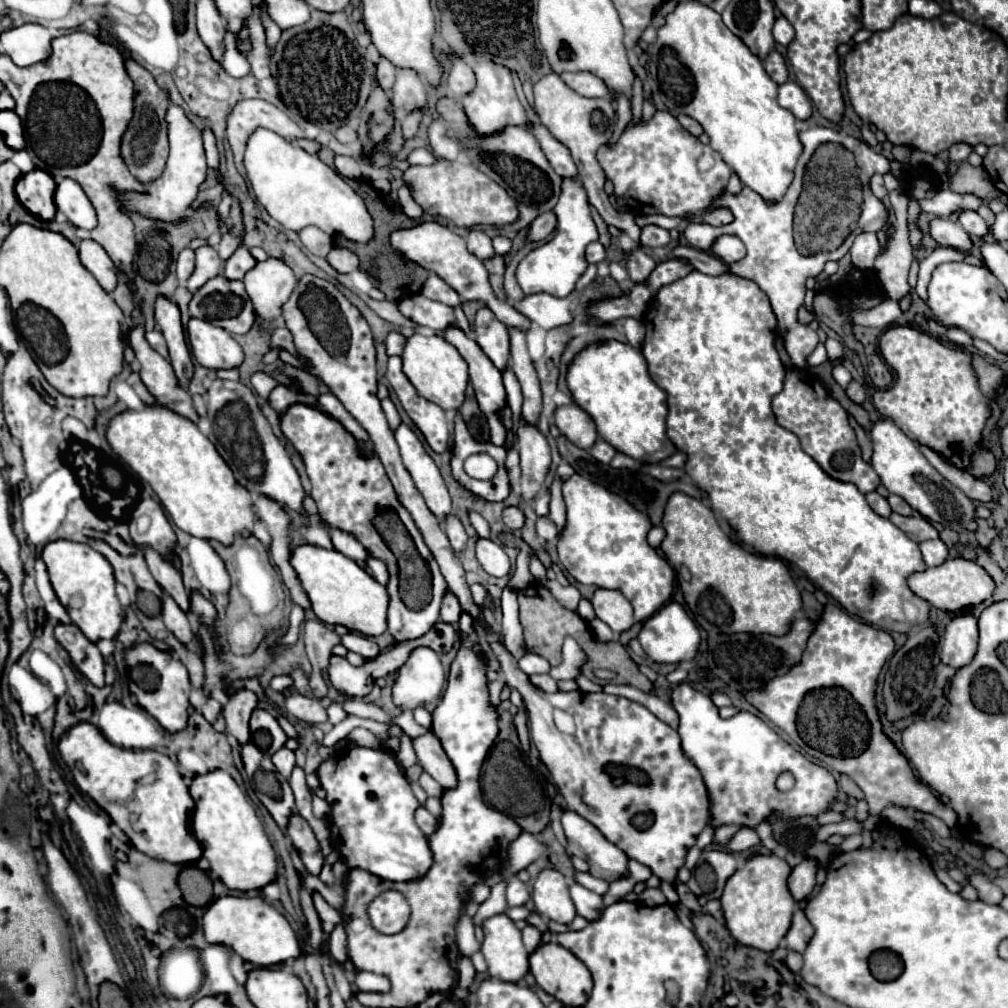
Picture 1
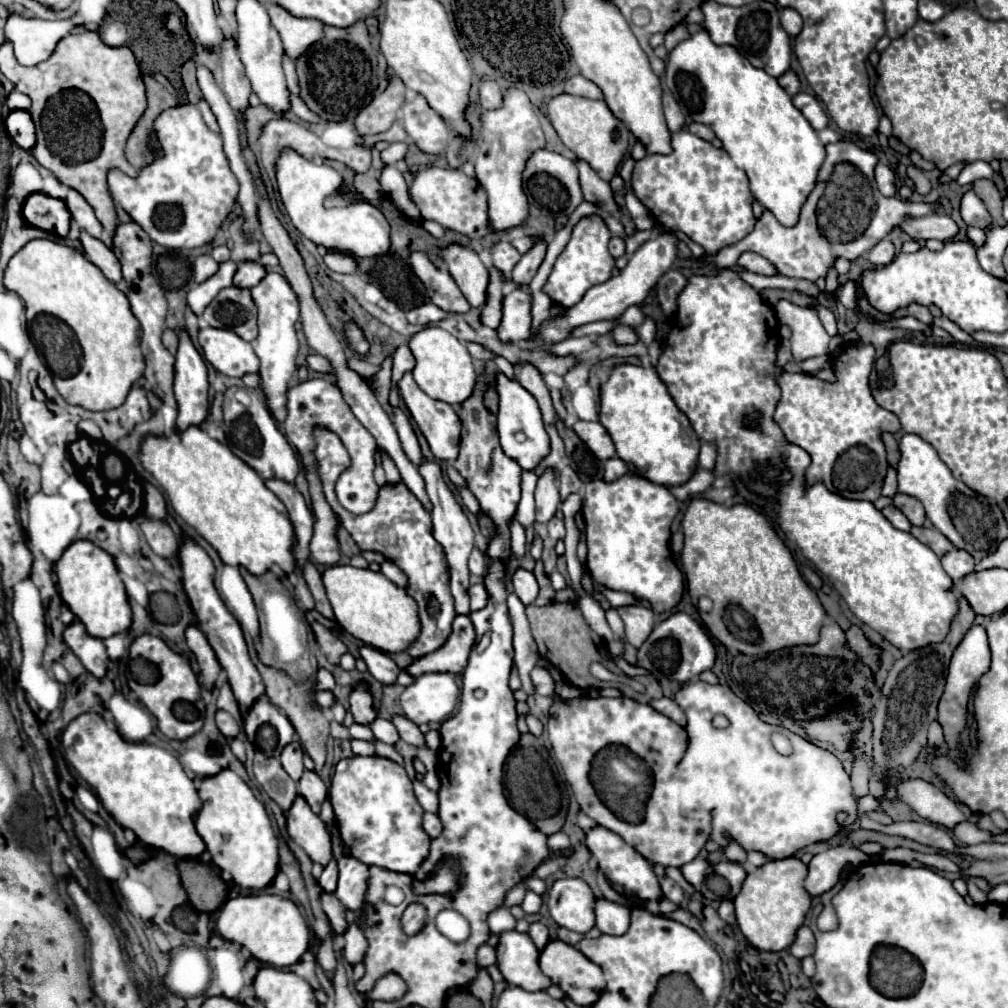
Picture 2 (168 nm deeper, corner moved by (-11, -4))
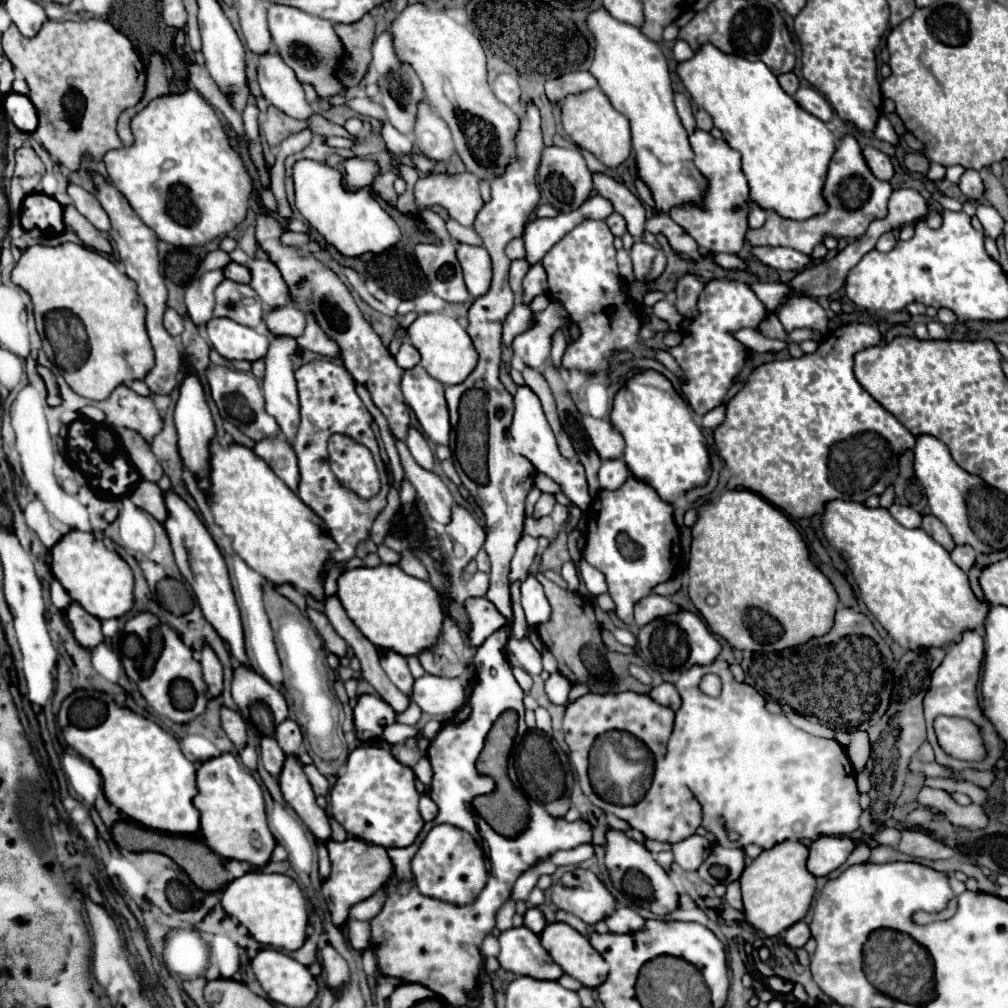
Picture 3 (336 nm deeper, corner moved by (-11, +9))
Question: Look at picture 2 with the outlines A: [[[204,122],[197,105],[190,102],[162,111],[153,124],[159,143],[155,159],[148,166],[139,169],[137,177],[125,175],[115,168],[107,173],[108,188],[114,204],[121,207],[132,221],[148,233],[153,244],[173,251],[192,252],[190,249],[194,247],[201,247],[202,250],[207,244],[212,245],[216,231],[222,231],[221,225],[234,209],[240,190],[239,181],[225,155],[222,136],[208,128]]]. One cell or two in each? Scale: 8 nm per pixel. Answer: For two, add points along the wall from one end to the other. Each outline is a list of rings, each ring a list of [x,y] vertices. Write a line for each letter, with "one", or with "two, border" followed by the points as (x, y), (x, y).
A: one

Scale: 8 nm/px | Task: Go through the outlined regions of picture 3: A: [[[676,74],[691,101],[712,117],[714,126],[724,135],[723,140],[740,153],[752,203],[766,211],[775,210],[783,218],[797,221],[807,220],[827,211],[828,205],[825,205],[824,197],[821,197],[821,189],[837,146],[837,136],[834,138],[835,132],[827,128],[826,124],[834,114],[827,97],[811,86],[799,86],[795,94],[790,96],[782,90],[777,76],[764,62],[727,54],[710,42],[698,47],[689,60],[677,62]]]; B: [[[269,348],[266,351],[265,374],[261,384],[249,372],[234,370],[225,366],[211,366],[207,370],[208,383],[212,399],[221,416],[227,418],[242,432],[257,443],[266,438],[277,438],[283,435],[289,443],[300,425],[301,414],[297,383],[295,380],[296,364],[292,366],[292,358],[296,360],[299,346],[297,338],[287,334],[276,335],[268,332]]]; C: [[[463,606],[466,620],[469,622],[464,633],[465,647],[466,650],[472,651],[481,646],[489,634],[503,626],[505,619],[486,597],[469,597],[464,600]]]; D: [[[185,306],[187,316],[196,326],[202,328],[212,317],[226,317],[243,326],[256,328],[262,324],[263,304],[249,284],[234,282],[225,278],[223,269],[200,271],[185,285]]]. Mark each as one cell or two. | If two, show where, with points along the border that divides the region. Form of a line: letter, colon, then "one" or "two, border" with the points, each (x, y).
A: two, border (793, 96), (802, 107), (825, 123)
B: two, border (261, 384), (264, 409), (273, 417), (281, 434)
C: one
D: two, border (225, 278), (214, 289), (213, 316)

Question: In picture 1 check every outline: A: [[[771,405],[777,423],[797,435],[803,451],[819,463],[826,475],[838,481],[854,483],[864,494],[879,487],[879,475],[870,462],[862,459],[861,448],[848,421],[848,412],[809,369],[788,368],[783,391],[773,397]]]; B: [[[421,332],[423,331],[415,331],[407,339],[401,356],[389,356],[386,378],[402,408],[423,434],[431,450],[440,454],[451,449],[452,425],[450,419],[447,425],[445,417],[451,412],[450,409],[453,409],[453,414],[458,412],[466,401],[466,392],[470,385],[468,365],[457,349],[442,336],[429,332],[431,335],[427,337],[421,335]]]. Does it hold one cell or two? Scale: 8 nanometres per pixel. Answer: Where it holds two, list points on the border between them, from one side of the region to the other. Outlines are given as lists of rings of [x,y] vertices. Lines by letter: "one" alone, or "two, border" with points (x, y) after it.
A: one
B: two, border (400, 356), (401, 370), (414, 389), (422, 397), (436, 403), (447, 413)

